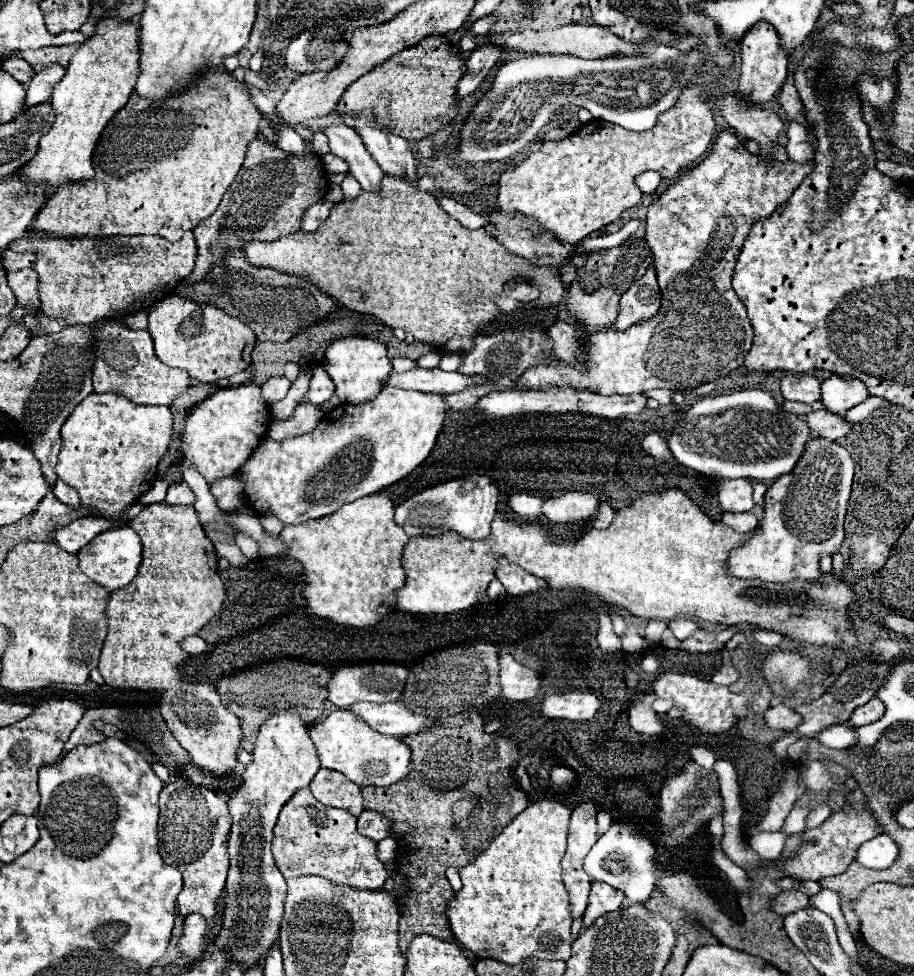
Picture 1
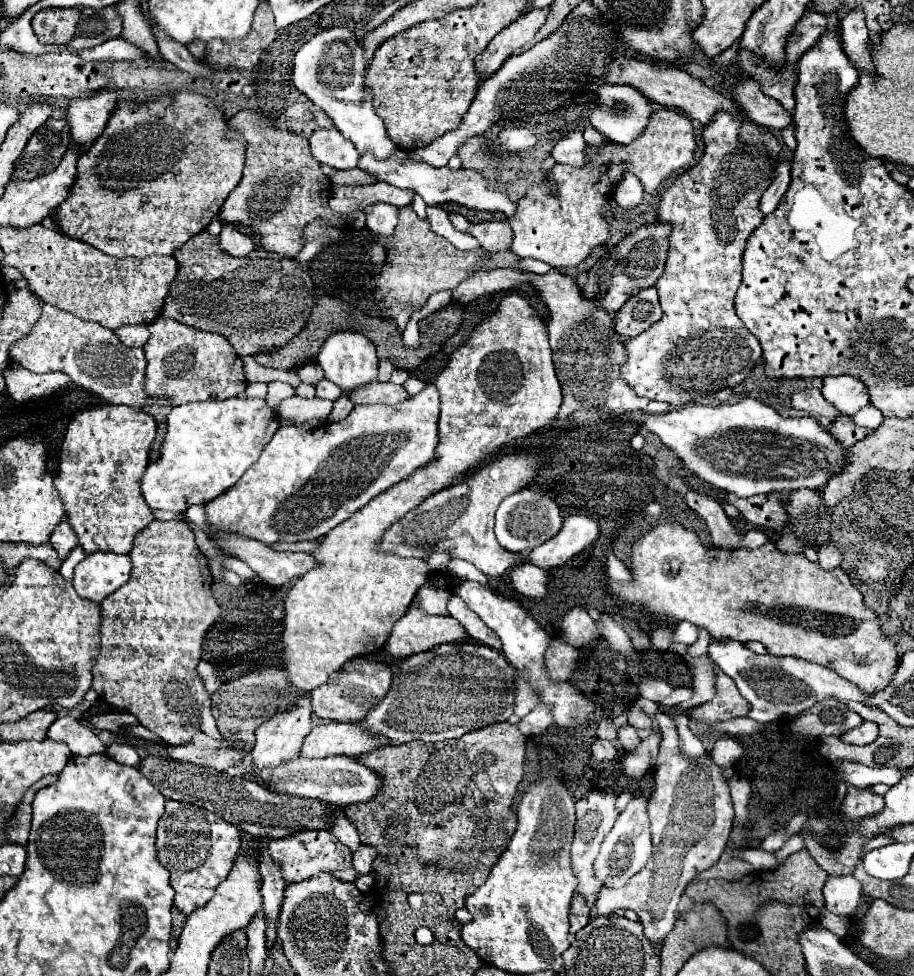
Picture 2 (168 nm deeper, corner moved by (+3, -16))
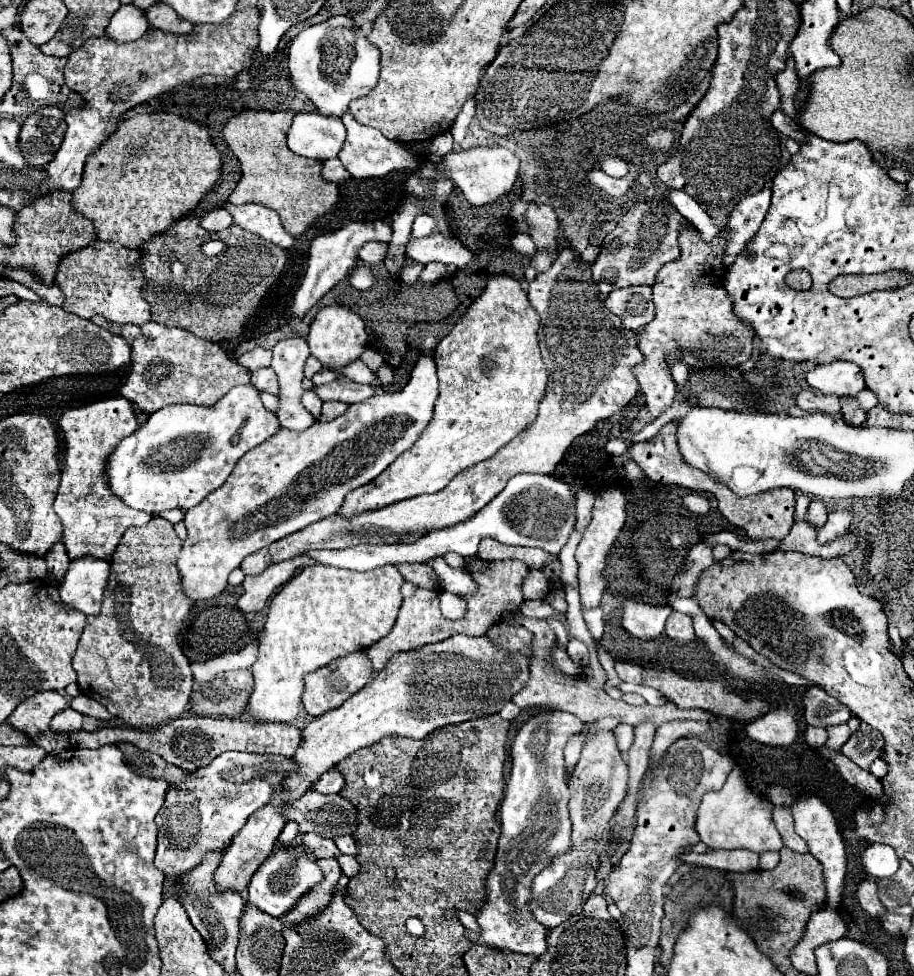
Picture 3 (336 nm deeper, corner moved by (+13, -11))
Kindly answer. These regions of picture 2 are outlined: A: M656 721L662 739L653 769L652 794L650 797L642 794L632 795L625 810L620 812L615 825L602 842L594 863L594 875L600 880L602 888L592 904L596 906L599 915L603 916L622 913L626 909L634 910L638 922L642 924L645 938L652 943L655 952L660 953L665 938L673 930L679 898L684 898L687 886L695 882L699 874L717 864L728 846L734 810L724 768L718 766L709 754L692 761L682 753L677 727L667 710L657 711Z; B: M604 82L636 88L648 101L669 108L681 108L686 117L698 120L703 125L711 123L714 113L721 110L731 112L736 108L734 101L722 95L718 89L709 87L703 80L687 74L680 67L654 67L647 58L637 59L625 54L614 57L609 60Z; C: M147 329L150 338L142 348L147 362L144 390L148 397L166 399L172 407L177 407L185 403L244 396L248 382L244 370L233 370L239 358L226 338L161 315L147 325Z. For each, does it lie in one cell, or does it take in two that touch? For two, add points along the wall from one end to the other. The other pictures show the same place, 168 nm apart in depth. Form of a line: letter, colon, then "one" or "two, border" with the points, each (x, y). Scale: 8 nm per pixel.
A: two, border (648, 797), (646, 812), (651, 833), (651, 853), (649, 858), (620, 887), (602, 887)
B: one
C: one

